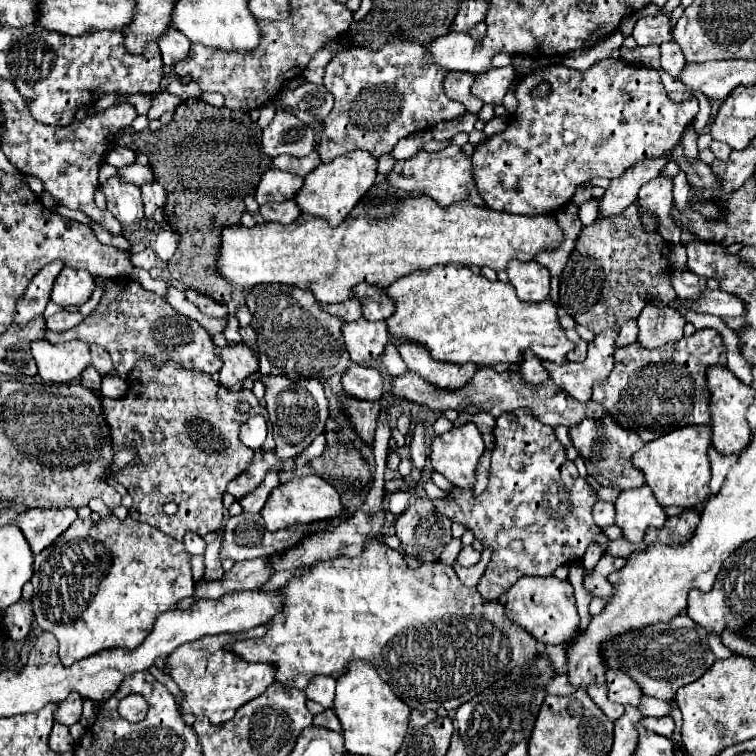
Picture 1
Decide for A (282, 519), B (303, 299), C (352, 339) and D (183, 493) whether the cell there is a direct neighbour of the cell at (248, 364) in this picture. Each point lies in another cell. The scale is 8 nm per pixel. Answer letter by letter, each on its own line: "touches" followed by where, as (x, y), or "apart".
A: apart
B: touches (257, 365)
C: apart
D: touches (223, 385)

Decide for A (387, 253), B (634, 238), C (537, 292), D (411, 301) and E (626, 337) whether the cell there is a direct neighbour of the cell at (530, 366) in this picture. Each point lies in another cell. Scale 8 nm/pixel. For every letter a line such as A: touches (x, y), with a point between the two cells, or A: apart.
A: apart
B: apart
C: apart
D: touches (532, 353)
E: apart

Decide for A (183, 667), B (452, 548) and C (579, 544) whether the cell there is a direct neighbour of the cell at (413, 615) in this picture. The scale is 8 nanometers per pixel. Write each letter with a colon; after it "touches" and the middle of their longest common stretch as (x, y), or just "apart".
A: touches (254, 662)
B: touches (444, 562)
C: touches (485, 597)

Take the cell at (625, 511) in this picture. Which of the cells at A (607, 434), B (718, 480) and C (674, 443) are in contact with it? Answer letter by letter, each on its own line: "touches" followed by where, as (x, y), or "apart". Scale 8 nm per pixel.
A: touches (634, 487)
B: apart
C: touches (654, 494)

